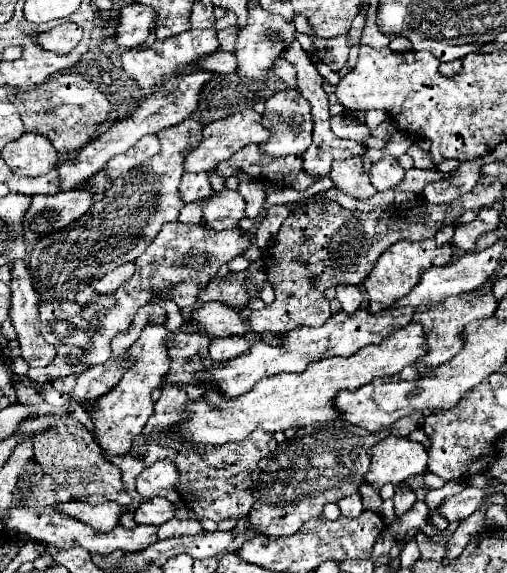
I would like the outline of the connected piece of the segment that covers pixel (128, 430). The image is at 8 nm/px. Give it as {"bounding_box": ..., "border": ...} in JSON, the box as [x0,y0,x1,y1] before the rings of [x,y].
{"bounding_box":[90,323,170,455],"border":[[[148,323],[142,333],[140,339],[134,341],[134,345],[126,351],[128,359],[132,359],[132,365],[126,369],[126,373],[122,375],[122,379],[112,387],[112,391],[108,391],[106,395],[102,395],[96,401],[96,411],[90,415],[94,425],[96,425],[96,437],[98,437],[98,445],[102,447],[104,455],[108,453],[128,453],[132,447],[132,439],[142,433],[148,417],[152,415],[152,391],[156,387],[160,387],[164,375],[170,369],[170,357],[168,357],[168,345],[164,343],[166,337],[170,335],[170,331],[166,329],[166,325],[158,325],[158,323]]]}

